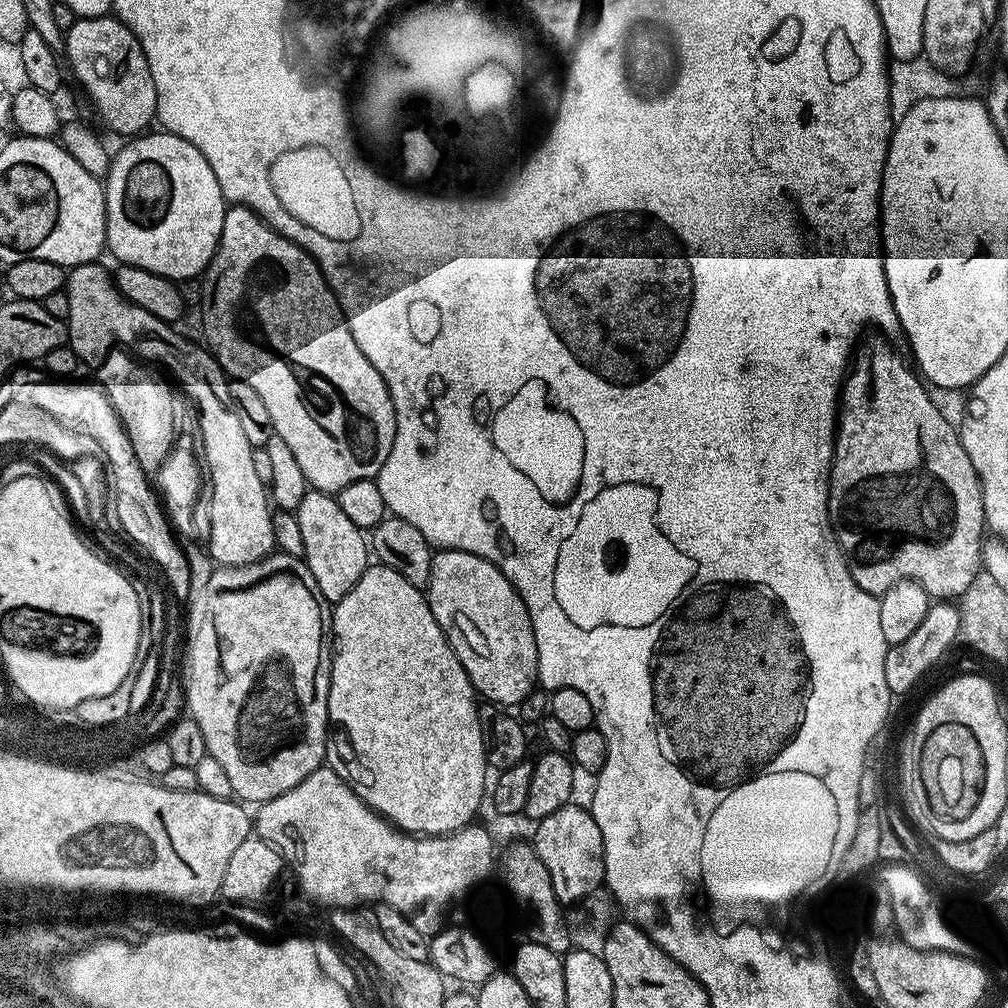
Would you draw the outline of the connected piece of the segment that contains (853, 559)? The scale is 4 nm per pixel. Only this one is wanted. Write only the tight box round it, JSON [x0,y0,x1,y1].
[828,339,986,602]

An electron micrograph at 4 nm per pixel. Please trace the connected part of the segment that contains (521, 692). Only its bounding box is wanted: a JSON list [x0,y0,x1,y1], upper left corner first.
[426,548,538,706]

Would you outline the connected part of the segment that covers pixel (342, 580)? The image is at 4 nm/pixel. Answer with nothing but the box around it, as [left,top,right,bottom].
[294,492,370,602]

